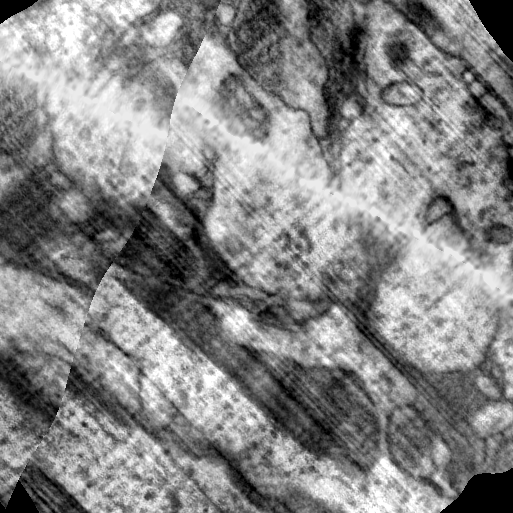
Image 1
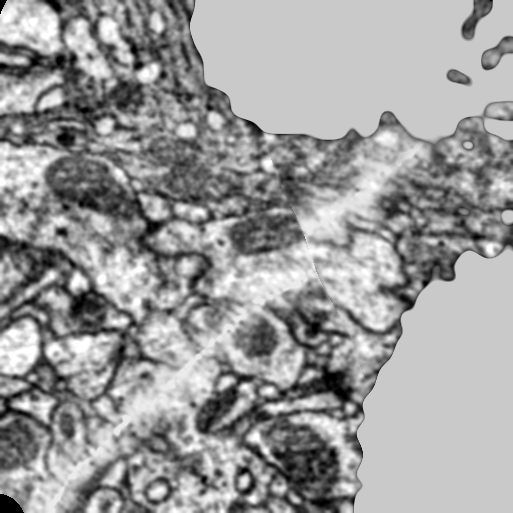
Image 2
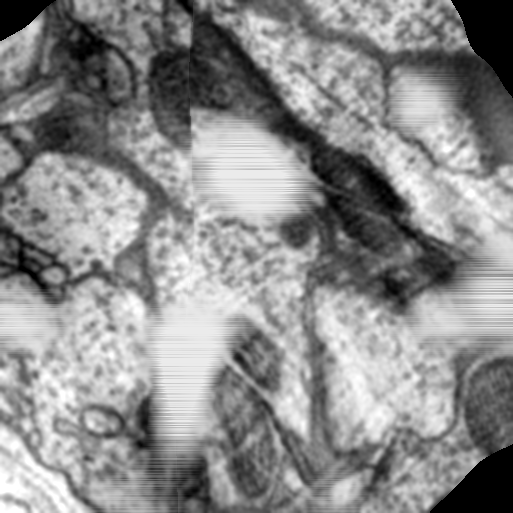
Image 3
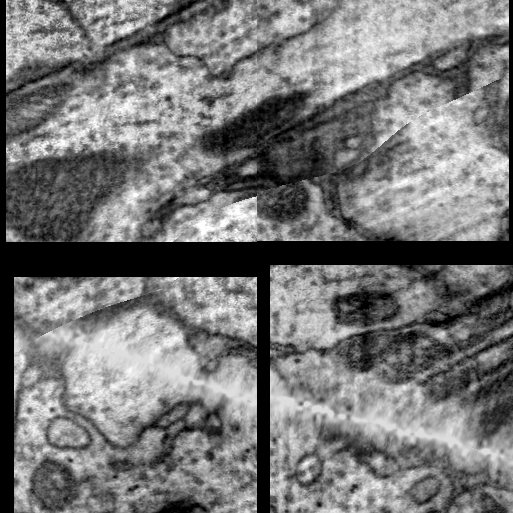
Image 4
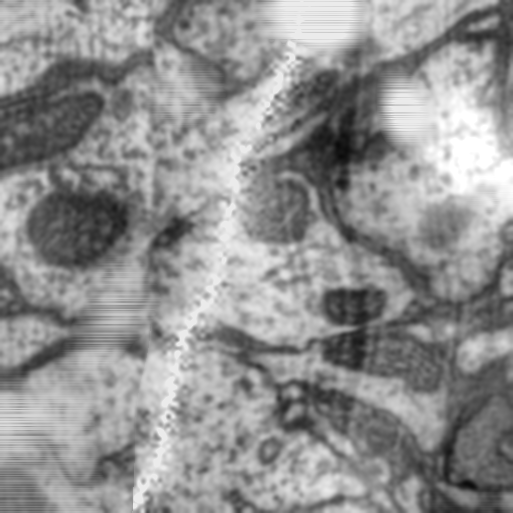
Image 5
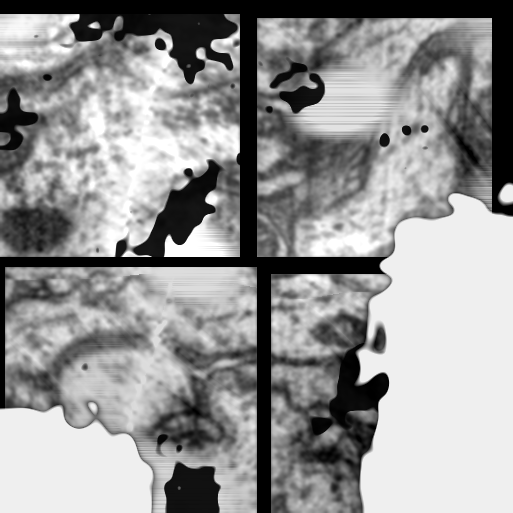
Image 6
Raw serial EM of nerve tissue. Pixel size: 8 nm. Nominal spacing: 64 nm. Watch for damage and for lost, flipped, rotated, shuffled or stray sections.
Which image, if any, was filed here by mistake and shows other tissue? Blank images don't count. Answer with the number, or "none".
2

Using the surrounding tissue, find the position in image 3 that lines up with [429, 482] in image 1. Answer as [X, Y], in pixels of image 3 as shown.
[97, 39]

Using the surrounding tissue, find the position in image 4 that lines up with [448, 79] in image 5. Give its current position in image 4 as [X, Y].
[414, 108]

